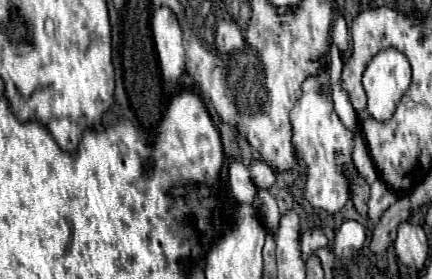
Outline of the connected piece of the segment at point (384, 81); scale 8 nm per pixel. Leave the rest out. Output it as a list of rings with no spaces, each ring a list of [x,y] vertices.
[[[390,47],[378,53],[378,65],[368,65],[362,75],[368,95],[368,113],[378,121],[390,119],[398,101],[408,91],[410,81],[410,63],[398,49]]]

